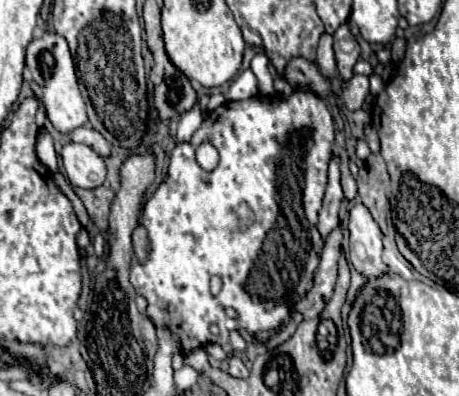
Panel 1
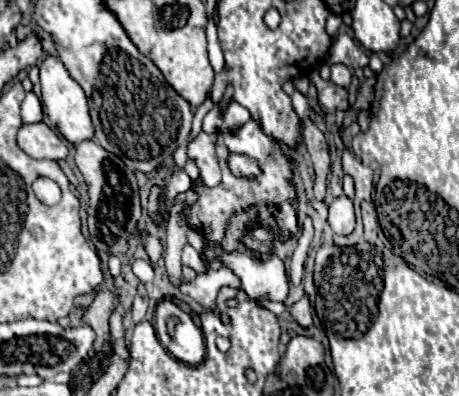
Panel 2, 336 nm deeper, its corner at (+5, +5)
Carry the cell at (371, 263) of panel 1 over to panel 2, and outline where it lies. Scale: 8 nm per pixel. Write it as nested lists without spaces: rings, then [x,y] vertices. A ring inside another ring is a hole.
[[[340,196],[330,204],[328,222],[336,234],[340,234],[340,236],[352,234],[352,230],[356,226],[356,214],[354,214],[354,204],[348,196]]]

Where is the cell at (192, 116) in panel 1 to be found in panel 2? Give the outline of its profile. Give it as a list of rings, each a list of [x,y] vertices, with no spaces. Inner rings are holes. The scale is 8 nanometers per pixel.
[[[182,168],[174,170],[170,174],[170,178],[168,178],[168,184],[166,184],[166,200],[168,200],[168,206],[174,204],[174,200],[176,200],[178,194],[188,192],[190,188],[192,188],[192,180],[186,174],[186,170],[182,170]]]

